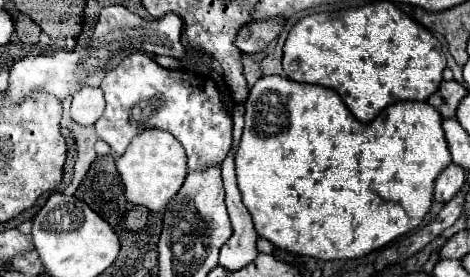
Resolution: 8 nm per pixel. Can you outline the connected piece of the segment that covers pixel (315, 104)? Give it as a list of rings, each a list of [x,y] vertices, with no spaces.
[[[266,75],[254,83],[244,105],[246,105],[246,125],[244,125],[240,149],[236,153],[238,189],[242,193],[242,201],[244,201],[246,209],[252,215],[252,221],[254,221],[258,235],[268,239],[272,245],[276,245],[288,253],[294,253],[294,255],[318,257],[324,261],[356,259],[356,257],[368,255],[370,251],[376,251],[376,249],[384,247],[386,243],[394,241],[396,237],[416,229],[432,205],[434,179],[452,161],[450,151],[448,151],[448,143],[444,139],[442,117],[426,101],[398,101],[398,103],[388,105],[376,119],[372,119],[368,123],[360,123],[358,119],[352,117],[350,109],[346,107],[346,103],[342,101],[342,97],[334,89],[328,89],[322,85],[310,85],[310,83],[296,83],[296,81],[280,77],[280,75]]]

